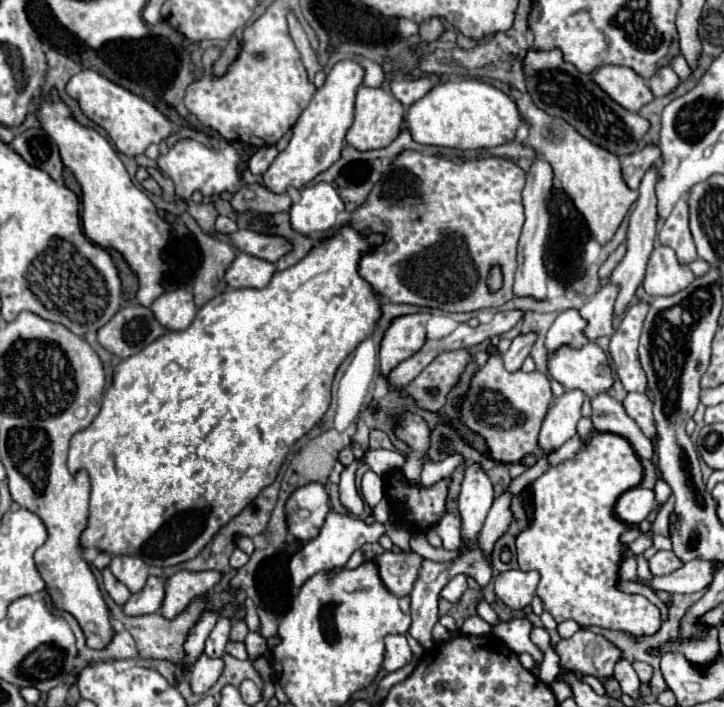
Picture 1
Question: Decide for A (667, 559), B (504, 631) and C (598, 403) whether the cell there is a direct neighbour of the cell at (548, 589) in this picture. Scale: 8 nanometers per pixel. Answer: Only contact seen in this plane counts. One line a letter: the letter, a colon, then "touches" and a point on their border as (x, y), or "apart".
A: apart
B: apart
C: touches (623, 438)

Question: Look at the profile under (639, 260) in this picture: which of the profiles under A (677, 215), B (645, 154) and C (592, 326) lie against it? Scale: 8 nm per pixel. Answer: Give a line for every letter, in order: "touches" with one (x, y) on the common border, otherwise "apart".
A: touches (656, 232)
B: touches (644, 174)
C: touches (615, 299)

